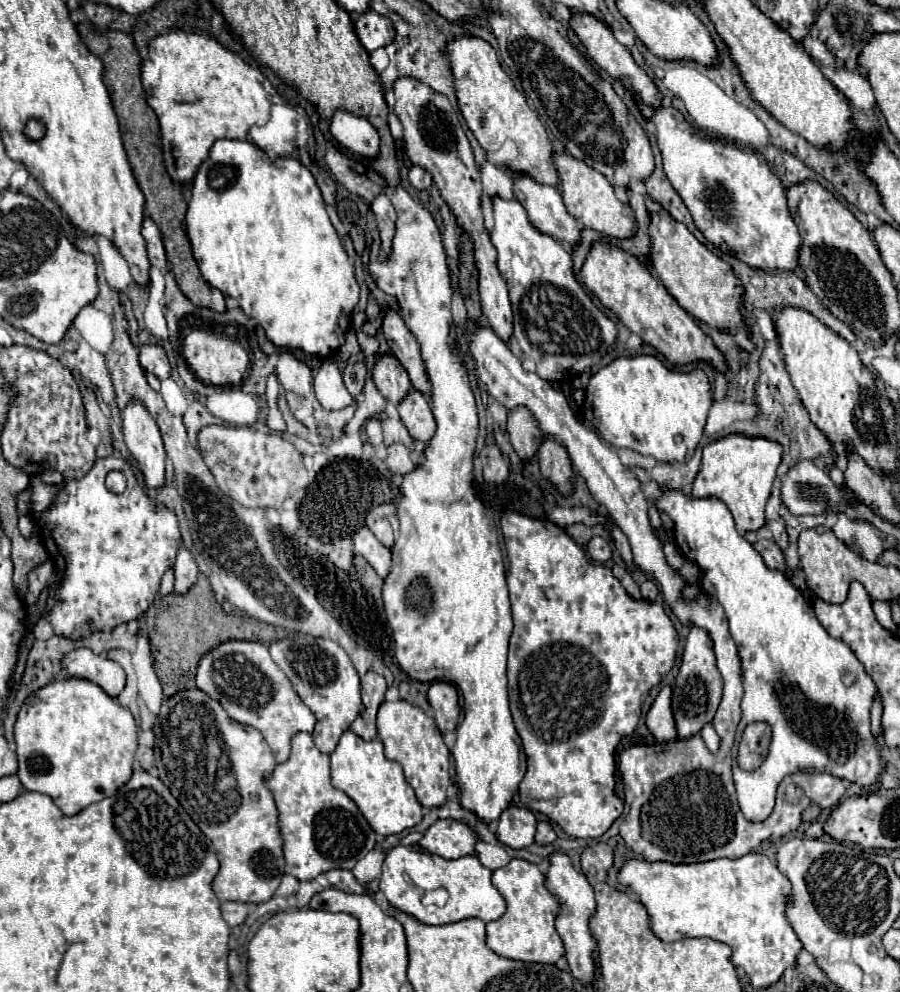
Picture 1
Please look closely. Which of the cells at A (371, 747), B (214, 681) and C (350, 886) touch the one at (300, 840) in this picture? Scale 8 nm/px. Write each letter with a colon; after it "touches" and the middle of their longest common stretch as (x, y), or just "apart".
A: touches (349, 797)
B: touches (290, 744)
C: touches (338, 868)

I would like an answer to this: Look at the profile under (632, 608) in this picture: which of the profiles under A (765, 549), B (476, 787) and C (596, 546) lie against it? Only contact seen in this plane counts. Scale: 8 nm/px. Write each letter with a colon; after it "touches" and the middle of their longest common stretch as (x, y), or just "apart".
A: apart
B: touches (507, 655)
C: touches (592, 559)

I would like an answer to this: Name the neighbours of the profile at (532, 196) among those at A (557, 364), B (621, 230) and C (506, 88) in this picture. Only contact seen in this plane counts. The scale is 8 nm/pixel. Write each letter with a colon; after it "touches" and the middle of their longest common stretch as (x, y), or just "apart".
A: touches (536, 226)
B: touches (566, 208)
C: touches (535, 180)

